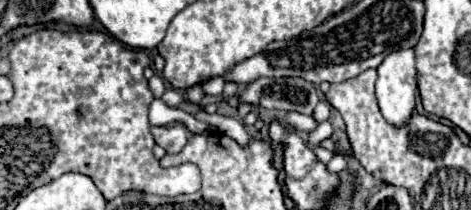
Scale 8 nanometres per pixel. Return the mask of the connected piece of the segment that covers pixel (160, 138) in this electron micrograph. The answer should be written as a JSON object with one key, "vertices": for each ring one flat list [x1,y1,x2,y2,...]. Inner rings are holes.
{"vertices":[[175,124,175,126,153,126,151,128,155,142,165,148,169,154,181,152,183,146,187,144,187,128,183,124]]}

